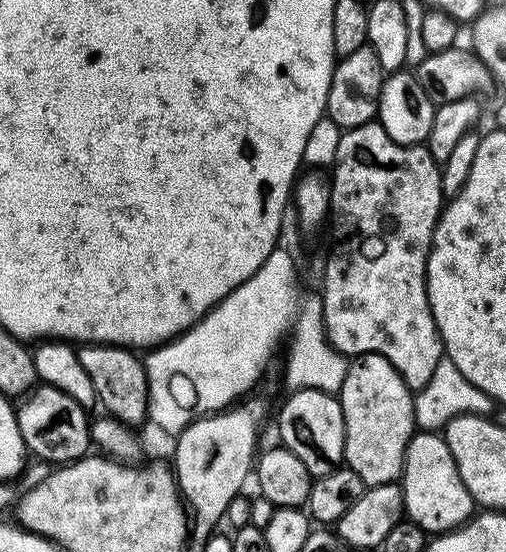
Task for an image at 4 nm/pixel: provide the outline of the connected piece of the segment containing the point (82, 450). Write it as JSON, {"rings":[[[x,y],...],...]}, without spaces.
{"rings":[[[38,385],[32,388],[21,401],[21,407],[19,403],[16,408],[19,433],[23,433],[26,452],[34,460],[46,465],[64,465],[75,463],[90,454],[90,416],[85,416],[88,415],[86,408],[69,397],[67,392],[61,392],[59,388],[51,386]]]}

